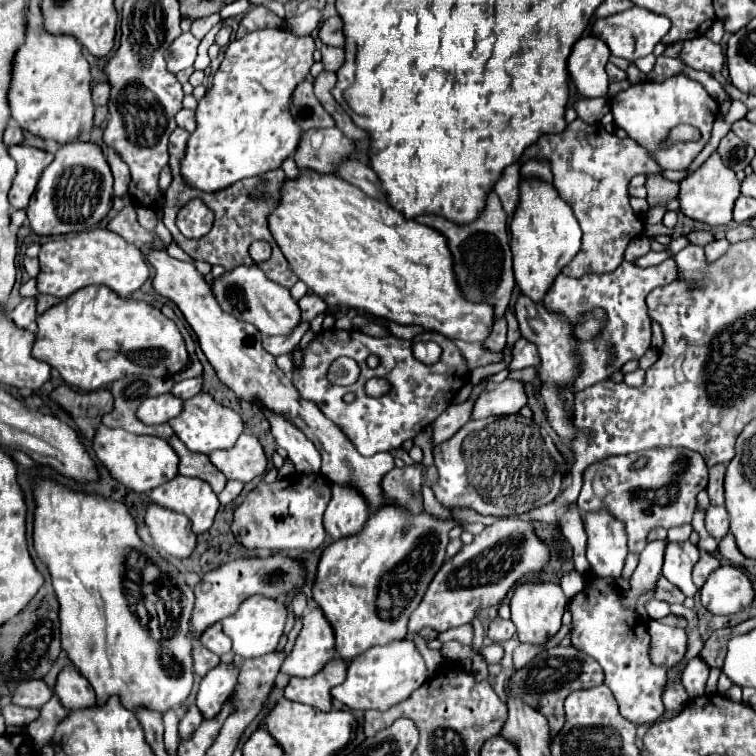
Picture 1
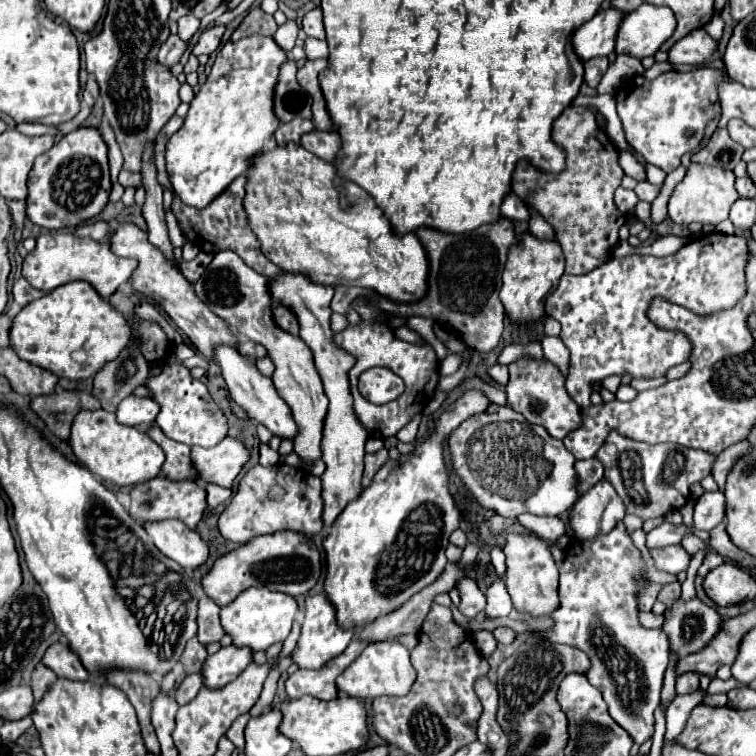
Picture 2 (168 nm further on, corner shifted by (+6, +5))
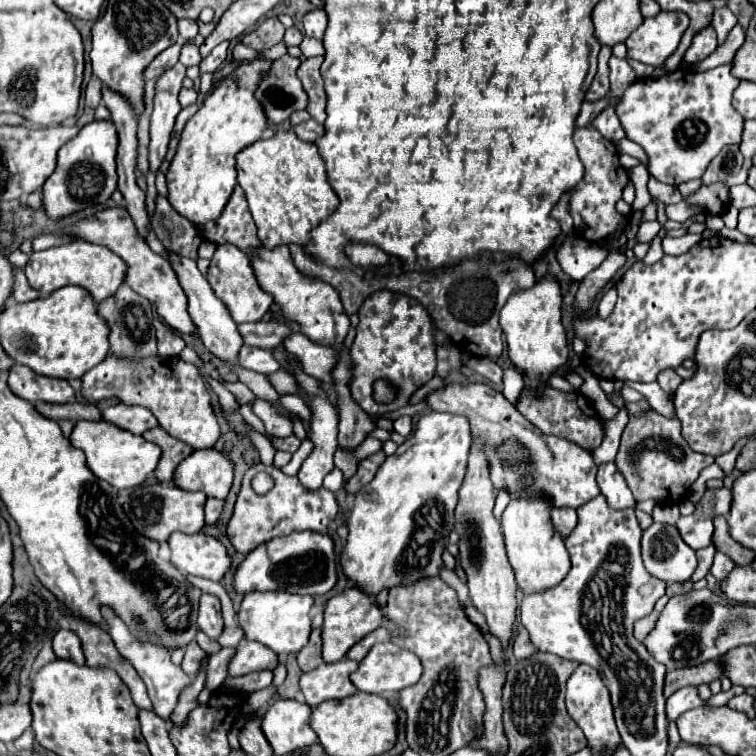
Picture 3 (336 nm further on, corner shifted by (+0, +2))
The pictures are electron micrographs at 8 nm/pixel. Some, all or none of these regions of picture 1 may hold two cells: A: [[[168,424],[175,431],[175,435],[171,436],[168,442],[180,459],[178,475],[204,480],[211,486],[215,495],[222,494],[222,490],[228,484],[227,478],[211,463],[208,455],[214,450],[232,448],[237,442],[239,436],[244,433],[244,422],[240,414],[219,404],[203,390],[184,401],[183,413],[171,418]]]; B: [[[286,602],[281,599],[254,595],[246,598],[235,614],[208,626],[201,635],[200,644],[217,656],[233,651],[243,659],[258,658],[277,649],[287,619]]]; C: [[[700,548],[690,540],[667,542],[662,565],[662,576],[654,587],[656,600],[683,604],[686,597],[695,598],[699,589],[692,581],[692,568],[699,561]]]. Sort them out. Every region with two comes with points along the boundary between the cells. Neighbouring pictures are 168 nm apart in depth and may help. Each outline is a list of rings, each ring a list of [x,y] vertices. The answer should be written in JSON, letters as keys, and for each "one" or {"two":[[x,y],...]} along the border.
{"A":{"two":[[175,435],[191,450],[207,455]]},"B":{"two":[[220,621],[222,631],[231,641],[232,650]]},"C":{"two":[[662,576],[666,577],[686,596]]}}

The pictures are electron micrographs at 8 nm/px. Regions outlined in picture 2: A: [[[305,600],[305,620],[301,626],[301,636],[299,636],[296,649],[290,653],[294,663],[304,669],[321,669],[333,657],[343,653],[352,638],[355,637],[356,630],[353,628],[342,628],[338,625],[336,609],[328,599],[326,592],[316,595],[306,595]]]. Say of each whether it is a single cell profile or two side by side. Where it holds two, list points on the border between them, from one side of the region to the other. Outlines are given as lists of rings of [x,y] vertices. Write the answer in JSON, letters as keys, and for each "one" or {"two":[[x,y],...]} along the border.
{"A":"one"}

